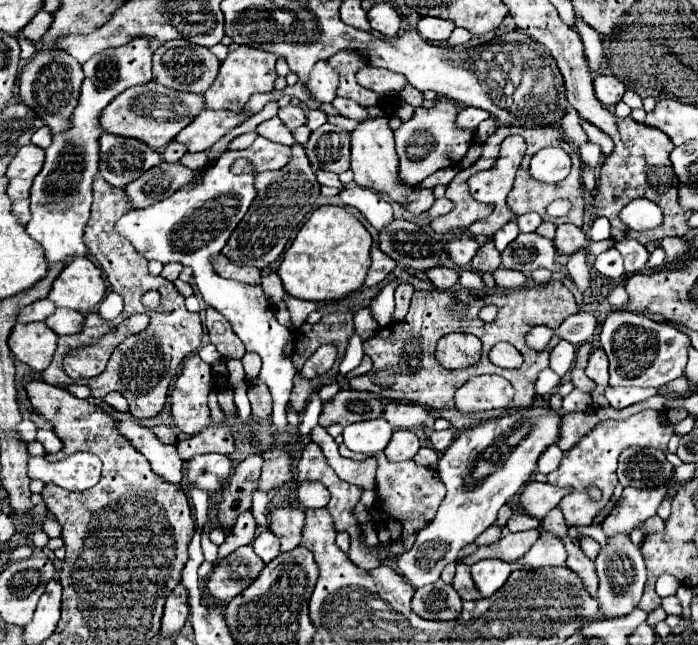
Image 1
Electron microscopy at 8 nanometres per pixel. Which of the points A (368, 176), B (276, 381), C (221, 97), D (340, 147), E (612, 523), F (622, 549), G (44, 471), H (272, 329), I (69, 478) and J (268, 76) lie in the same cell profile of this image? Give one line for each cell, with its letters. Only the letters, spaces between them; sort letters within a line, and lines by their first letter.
A
B H
C J
D
E
F
G I

